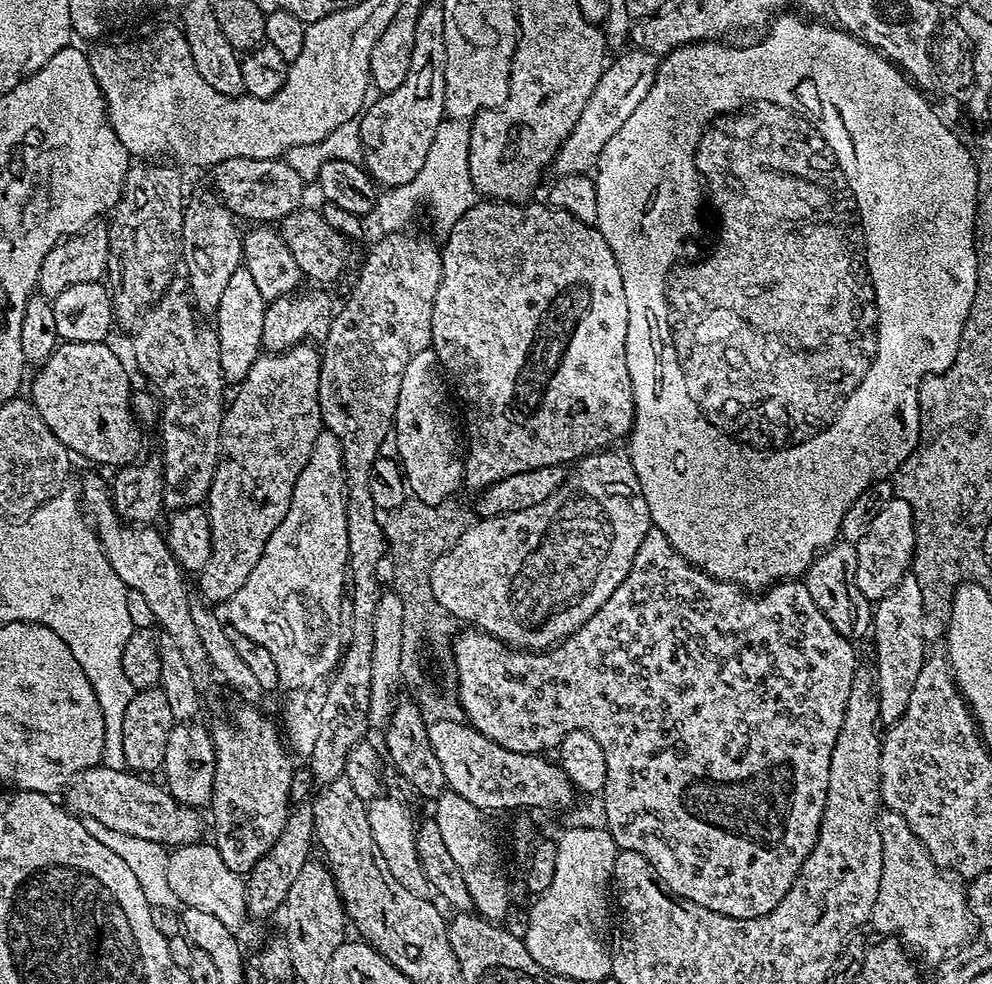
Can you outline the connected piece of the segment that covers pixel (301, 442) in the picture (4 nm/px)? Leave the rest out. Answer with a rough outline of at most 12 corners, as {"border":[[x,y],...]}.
{"border":[[261,354],[227,401],[199,595],[246,586],[320,419],[322,356]]}

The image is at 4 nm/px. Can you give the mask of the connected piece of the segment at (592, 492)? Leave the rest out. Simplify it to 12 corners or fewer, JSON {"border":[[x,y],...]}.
{"border":[[627,451],[469,523],[430,570],[457,622],[543,652],[654,527]]}

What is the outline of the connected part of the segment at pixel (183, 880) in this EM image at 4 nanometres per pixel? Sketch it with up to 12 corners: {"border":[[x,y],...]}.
{"border":[[215,843],[181,844],[166,882],[184,908],[256,936],[248,889]]}

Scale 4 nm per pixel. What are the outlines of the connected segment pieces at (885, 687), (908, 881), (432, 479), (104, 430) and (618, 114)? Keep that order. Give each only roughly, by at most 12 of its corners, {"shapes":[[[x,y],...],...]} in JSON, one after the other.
{"shapes":[[[918,578],[875,601],[881,725],[896,724],[926,659]],[[881,811],[870,921],[939,966],[974,917],[902,814]],[[435,350],[398,390],[395,455],[408,491],[440,506],[464,479]],[[60,342],[30,399],[73,457],[131,464],[134,387],[111,343]],[[635,46],[605,67],[558,150],[556,176],[591,173],[660,69]]]}

